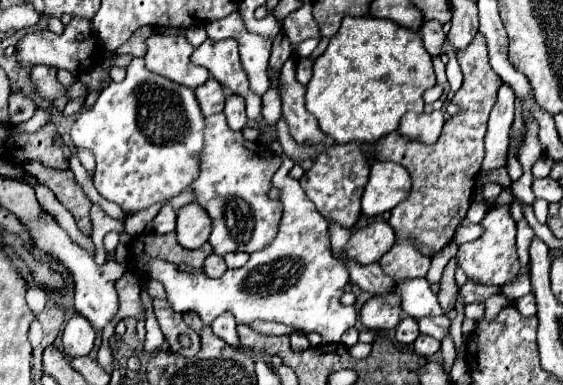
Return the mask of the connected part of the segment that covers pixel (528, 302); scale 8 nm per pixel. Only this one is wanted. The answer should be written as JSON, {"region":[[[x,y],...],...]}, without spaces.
{"region":[[[526,294],[526,296],[518,298],[518,300],[514,300],[514,306],[516,306],[516,310],[518,310],[522,316],[526,316],[526,318],[536,316],[536,302],[534,302],[534,296],[532,296],[532,294]]]}

